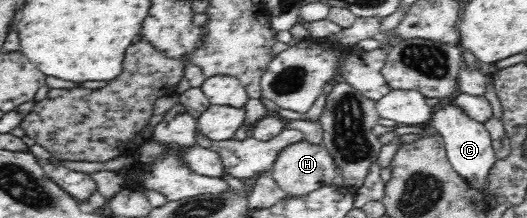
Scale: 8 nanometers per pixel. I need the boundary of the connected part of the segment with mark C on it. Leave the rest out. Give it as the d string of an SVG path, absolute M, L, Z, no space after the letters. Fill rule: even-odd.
M452 101L440 107L432 115L430 125L438 131L445 143L447 158L454 170L466 179L470 187L481 192L485 184L485 175L496 161L496 151L490 144L492 139L484 124L472 119L462 106Z

